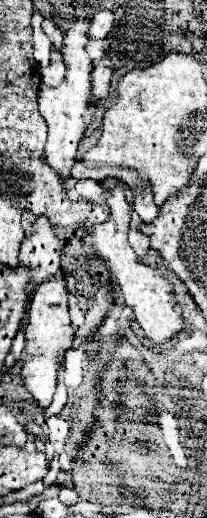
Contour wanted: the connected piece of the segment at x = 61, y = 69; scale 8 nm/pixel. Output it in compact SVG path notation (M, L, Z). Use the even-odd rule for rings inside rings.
M53 60L51 66L41 70L41 82L47 86L59 86L65 74L65 64L61 60Z

